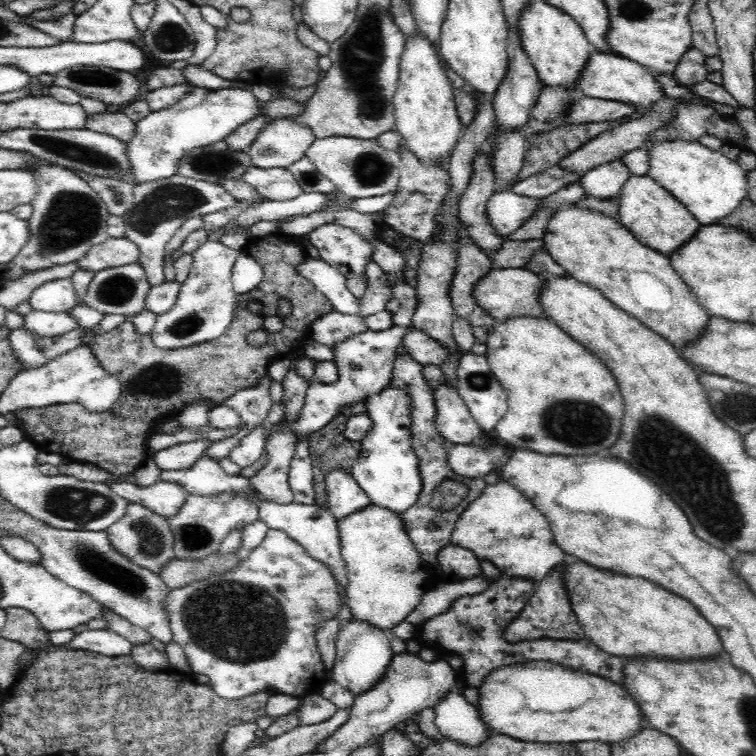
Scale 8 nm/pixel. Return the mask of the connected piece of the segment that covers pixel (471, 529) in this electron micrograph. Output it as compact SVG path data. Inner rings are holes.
M502 480L488 483L476 500L460 514L451 534L452 545L474 552L483 560L492 561L502 577L518 577L534 582L542 580L554 567L568 558L554 542L548 519L510 483Z

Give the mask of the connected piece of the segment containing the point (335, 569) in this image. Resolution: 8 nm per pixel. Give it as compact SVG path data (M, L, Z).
M253 492L253 496L256 497L256 503L258 503L259 519L262 522L266 523L268 525L269 529L283 530L284 532L286 532L286 534L288 534L288 536L290 536L290 538L292 538L292 540L295 540L296 542L298 542L298 544L302 545L306 549L306 551L308 551L308 554L312 558L319 560L320 562L322 562L322 564L325 564L329 568L329 570L331 570L333 572L333 577L335 578L335 581L337 582L337 587L339 588L339 593L341 596L342 608L340 608L340 613L338 613L338 619L342 623L351 621L353 617L352 617L352 612L350 611L350 608L348 606L348 601L347 601L347 596L346 596L346 586L348 584L347 570L346 570L346 565L345 565L344 559L342 558L342 555L341 555L341 544L340 544L340 539L339 539L339 530L337 527L337 518L332 514L332 512L329 511L329 509L326 506L319 507L316 504L298 504L296 502L292 502L290 504L276 504L275 502L268 502L267 500L262 500L262 502L259 502L259 498L257 498L257 496L255 496L255 492Z

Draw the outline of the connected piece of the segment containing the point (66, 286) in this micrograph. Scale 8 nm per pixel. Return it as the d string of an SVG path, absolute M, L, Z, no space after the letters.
M71 278L52 280L40 284L27 300L33 310L44 312L68 312L80 304Z

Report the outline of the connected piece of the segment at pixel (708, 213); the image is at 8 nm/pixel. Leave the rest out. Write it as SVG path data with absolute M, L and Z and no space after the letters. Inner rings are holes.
M661 141L645 146L649 152L648 177L663 186L701 225L716 225L748 197L748 181L737 162L728 159L722 151L712 151L697 141Z

